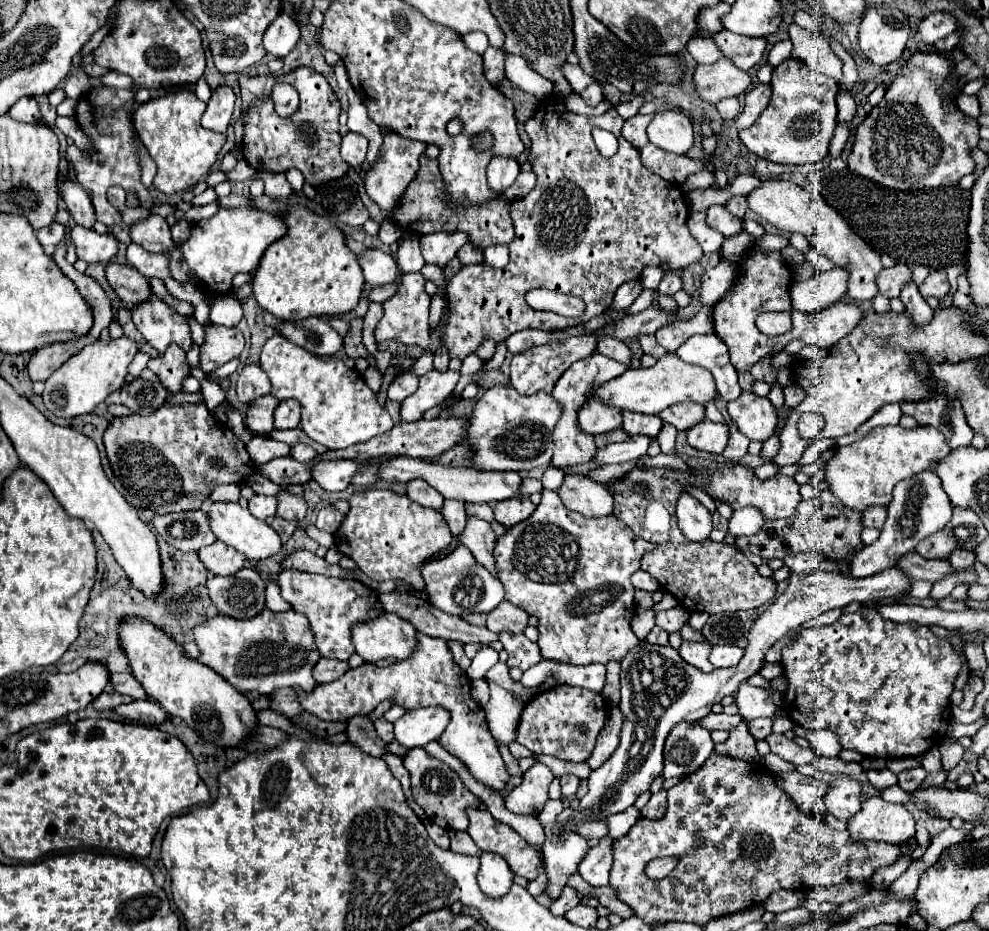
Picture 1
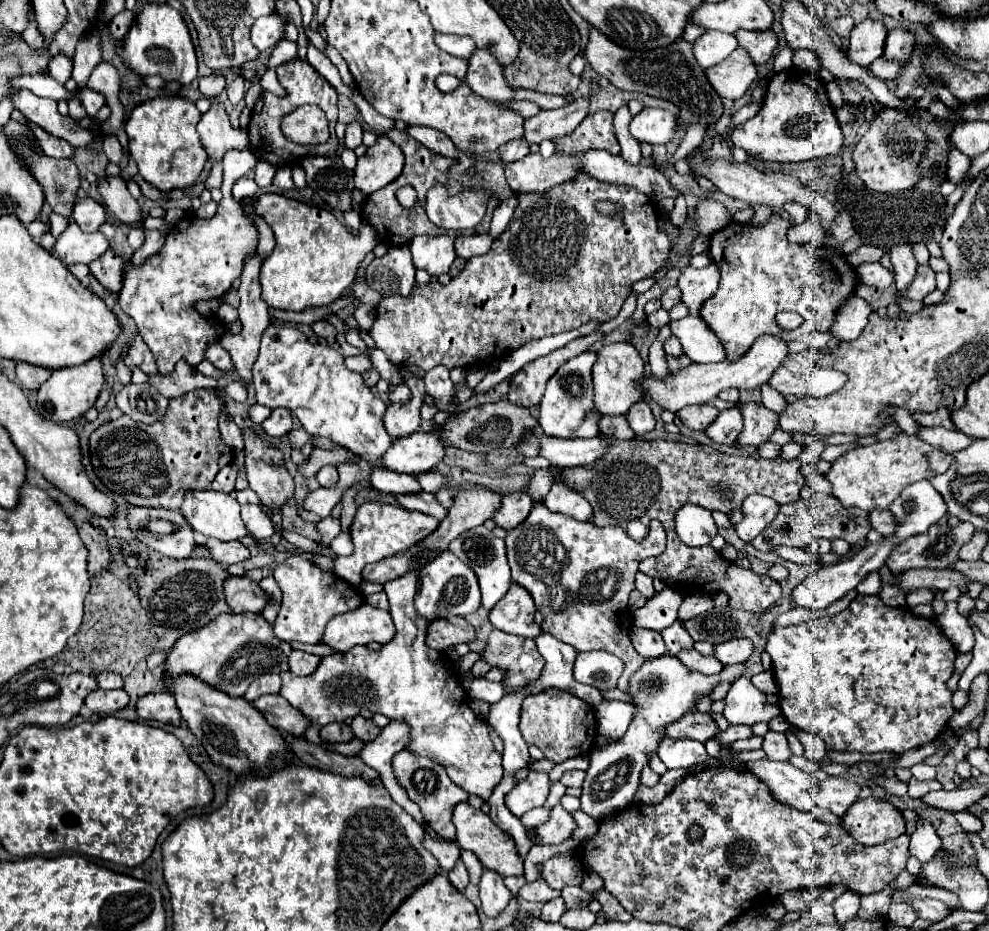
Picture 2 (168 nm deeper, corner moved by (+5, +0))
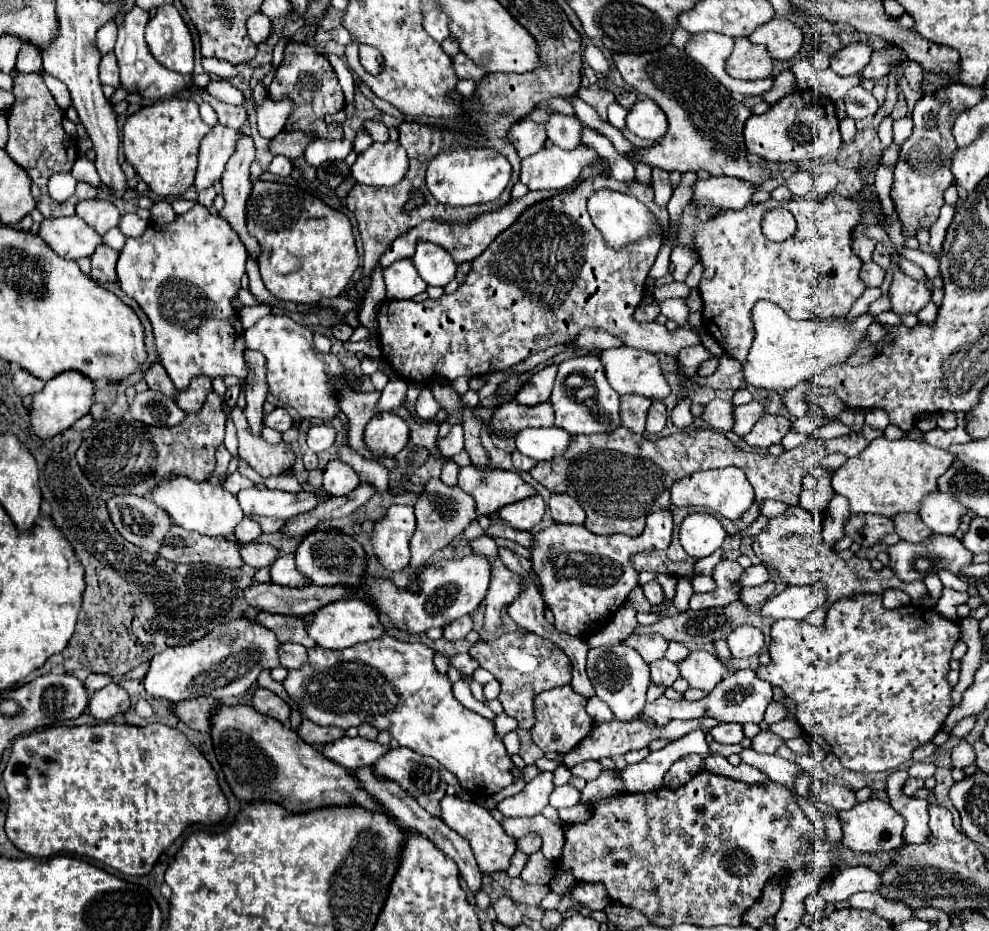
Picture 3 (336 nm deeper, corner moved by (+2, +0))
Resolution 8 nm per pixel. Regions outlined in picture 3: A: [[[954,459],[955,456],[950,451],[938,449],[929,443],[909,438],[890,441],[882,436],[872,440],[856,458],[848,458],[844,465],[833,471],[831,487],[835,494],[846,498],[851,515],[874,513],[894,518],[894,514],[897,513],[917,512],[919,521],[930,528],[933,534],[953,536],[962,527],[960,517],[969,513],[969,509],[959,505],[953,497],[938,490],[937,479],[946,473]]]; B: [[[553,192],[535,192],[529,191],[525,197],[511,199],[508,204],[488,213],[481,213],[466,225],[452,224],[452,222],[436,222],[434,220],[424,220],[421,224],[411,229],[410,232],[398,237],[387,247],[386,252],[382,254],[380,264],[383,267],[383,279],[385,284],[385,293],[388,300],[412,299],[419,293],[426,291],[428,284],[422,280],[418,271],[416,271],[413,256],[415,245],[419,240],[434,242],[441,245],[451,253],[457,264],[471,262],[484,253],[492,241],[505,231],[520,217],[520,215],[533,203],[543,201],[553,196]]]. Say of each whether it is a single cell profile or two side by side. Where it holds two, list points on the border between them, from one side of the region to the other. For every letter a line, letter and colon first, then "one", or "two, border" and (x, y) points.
A: two, border (937, 490), (928, 492), (918, 502), (917, 511)
B: two, border (412, 258), (398, 258), (383, 268)

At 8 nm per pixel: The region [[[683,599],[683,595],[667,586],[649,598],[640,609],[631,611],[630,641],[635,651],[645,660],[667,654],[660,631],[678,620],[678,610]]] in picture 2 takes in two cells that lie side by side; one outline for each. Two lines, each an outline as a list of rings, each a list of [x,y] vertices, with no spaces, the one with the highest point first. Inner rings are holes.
[[[667,586],[657,595],[648,599],[640,607],[631,611],[632,626],[650,629],[656,632],[663,631],[675,620],[678,620],[678,610],[684,596]]]
[[[632,626],[630,641],[637,653],[645,660],[656,659],[667,654],[666,645],[660,632]]]

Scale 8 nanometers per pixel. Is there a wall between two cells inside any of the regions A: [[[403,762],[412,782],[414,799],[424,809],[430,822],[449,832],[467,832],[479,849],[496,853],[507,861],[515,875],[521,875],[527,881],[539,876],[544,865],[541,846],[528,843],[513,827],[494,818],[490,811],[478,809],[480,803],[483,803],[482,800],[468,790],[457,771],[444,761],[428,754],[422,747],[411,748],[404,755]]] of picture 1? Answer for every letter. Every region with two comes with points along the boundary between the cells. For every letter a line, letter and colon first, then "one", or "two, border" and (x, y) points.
A: two, border (477, 809), (470, 807), (466, 811), (468, 820), (467, 831)

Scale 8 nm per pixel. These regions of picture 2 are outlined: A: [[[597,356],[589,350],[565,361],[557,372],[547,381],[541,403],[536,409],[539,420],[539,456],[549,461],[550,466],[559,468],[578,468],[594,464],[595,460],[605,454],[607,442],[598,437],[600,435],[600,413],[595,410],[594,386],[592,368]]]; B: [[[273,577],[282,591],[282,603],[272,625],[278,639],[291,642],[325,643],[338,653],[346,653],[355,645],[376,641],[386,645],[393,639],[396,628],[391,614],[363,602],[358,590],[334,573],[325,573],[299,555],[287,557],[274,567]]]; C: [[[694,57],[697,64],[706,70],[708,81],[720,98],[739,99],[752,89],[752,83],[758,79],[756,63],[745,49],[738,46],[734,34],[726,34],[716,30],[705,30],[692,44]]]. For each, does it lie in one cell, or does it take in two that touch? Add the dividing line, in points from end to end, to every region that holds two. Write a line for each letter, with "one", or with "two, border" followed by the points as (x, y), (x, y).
A: two, border (540, 433), (565, 438), (597, 437)
B: two, border (363, 602), (350, 611), (340, 612), (336, 615), (325, 626), (321, 635), (322, 641)
C: two, border (737, 47), (721, 60), (706, 70)

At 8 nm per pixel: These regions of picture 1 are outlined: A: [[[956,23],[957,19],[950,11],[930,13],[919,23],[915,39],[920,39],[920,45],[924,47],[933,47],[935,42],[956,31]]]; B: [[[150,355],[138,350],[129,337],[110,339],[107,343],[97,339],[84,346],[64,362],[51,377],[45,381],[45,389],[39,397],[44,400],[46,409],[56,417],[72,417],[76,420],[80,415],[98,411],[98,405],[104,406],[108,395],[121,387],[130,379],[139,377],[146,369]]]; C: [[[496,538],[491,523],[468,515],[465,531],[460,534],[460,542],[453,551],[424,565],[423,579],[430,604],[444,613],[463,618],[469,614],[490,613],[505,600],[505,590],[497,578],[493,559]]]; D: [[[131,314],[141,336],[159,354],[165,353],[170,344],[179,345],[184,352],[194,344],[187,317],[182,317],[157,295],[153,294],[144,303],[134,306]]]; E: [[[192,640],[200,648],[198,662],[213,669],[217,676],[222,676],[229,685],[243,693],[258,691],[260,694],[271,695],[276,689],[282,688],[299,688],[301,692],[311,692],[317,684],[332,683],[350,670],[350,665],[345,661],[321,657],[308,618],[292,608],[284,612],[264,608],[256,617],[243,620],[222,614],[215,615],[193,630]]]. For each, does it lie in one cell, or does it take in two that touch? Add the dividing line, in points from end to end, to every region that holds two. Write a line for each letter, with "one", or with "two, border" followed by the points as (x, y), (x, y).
A: one
B: two, border (138, 350), (128, 365), (128, 377)
C: two, border (460, 541), (476, 560), (496, 576)
D: one
E: two, border (321, 657), (315, 663), (312, 670), (313, 679), (316, 684)

